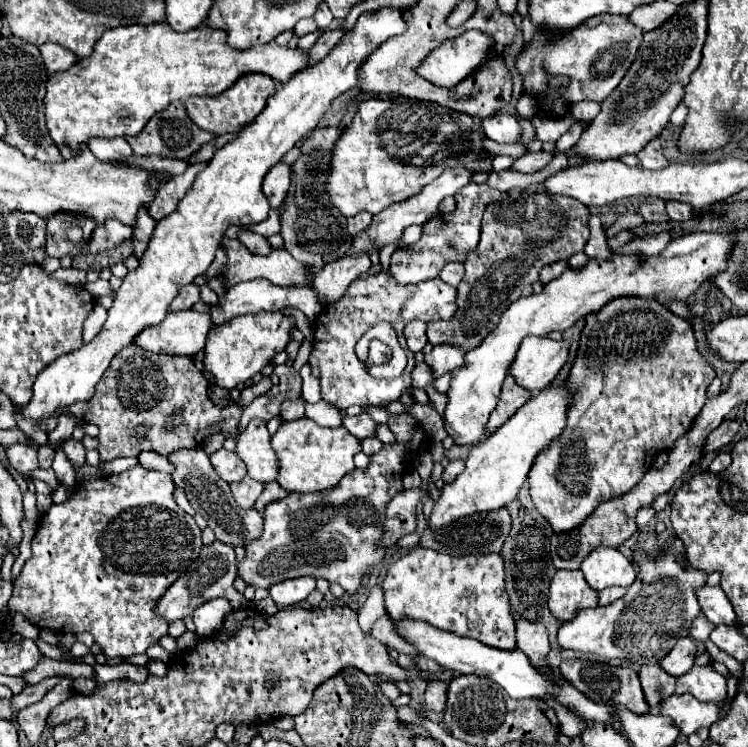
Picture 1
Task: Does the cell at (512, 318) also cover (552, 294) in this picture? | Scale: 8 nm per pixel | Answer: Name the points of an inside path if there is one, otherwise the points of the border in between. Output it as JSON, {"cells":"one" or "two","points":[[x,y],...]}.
{"cells":"one","points":[[534,305]]}

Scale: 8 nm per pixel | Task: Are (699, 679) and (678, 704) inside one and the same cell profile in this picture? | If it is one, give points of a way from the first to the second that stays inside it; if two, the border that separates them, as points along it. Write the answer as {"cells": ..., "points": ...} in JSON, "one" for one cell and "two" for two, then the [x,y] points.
{"cells":"two","points":[[676,692],[678,694],[690,693],[702,702],[714,701],[716,703],[725,700],[727,696]]}

